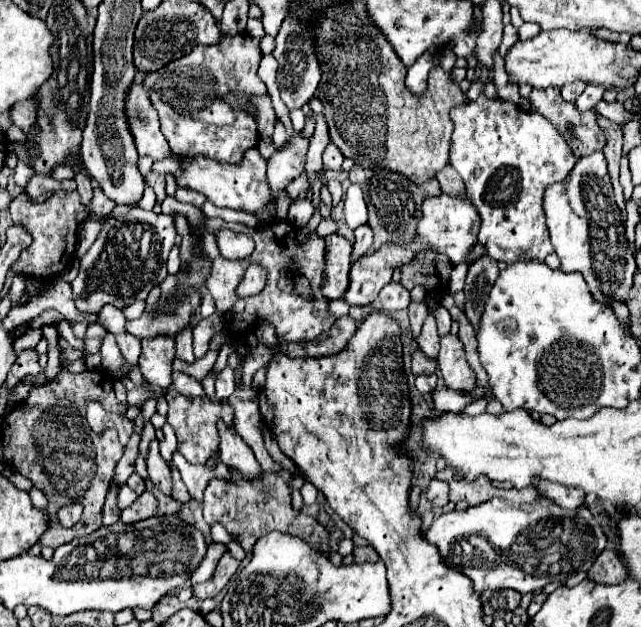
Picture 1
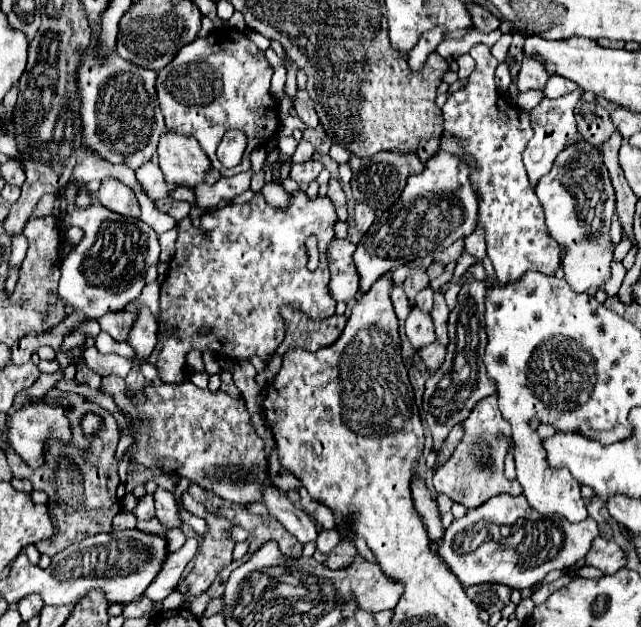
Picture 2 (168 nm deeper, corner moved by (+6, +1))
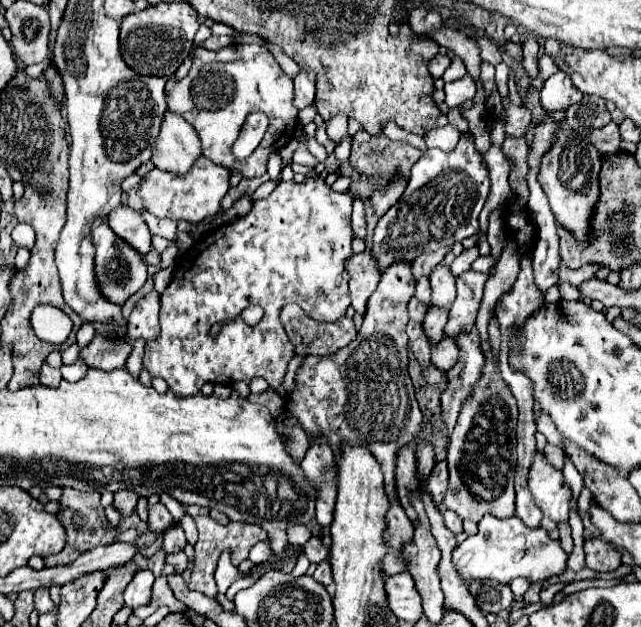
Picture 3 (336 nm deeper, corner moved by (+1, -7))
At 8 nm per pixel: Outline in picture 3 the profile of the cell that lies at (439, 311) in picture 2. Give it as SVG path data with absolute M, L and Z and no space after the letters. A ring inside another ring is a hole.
M439 263L431 271L431 291L433 291L433 299L431 299L433 305L451 309L455 297L455 277L447 265Z

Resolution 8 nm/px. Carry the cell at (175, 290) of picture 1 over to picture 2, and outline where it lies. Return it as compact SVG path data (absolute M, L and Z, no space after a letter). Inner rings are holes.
M120 311L120 313L106 313L98 319L102 331L106 331L116 341L126 341L132 325L136 321L136 313L132 311Z

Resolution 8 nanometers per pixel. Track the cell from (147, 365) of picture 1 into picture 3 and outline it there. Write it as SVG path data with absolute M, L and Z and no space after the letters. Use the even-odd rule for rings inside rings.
M153 289L143 299L137 301L129 315L129 339L153 339L159 333L159 293Z

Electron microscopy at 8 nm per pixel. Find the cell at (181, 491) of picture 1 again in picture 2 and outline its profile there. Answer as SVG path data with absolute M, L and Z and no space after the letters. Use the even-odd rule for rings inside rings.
M184 491L184 493L182 493L182 503L184 503L184 507L186 507L192 515L206 519L206 523L210 525L210 527L208 527L208 533L204 535L204 539L202 539L202 543L200 543L198 555L196 555L196 559L194 559L194 569L192 569L192 571L188 573L188 577L184 579L184 583L188 585L188 591L184 593L182 607L186 607L192 599L196 599L200 593L204 593L204 591L212 585L212 581L218 577L218 573L220 573L222 569L226 569L226 567L234 561L234 557L232 557L234 541L228 537L228 529L230 529L232 525L228 525L228 521L224 521L224 519L214 517L212 513L208 513L208 511L206 511L200 503L196 503L196 501L188 495L188 491Z

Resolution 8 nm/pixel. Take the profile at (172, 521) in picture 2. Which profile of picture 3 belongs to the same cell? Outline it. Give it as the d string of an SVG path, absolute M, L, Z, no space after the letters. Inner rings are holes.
M181 527L179 529L169 529L169 533L165 533L165 537L163 537L163 549L165 549L167 555L183 551L185 545L187 545L187 541L185 541L185 533L183 533Z

